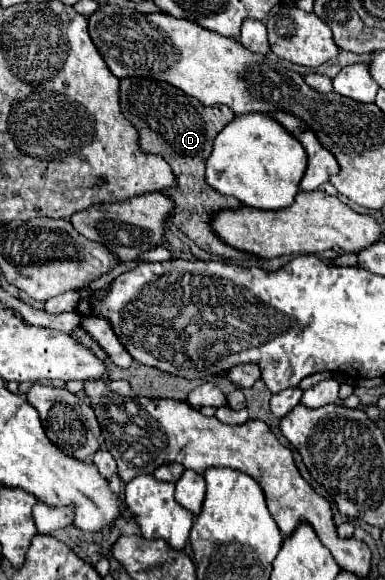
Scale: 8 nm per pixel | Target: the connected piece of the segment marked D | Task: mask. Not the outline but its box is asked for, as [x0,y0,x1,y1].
[120,77,254,259]

